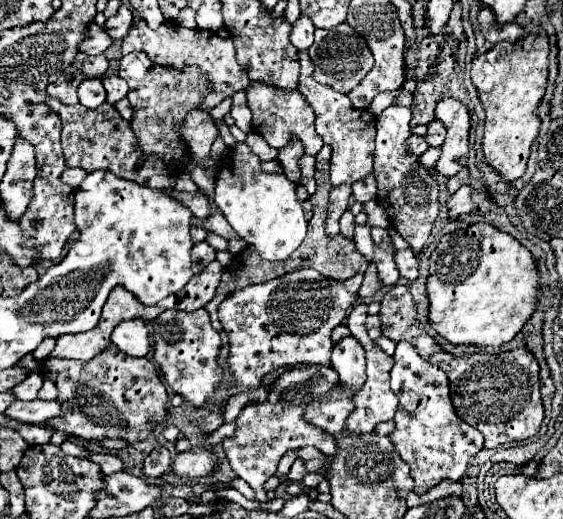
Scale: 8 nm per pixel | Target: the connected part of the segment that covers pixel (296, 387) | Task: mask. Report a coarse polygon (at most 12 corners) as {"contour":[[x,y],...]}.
{"contour":[[331,367],[283,373],[223,441],[231,469],[267,503],[263,483],[299,447],[337,451],[303,421],[337,387]]}

